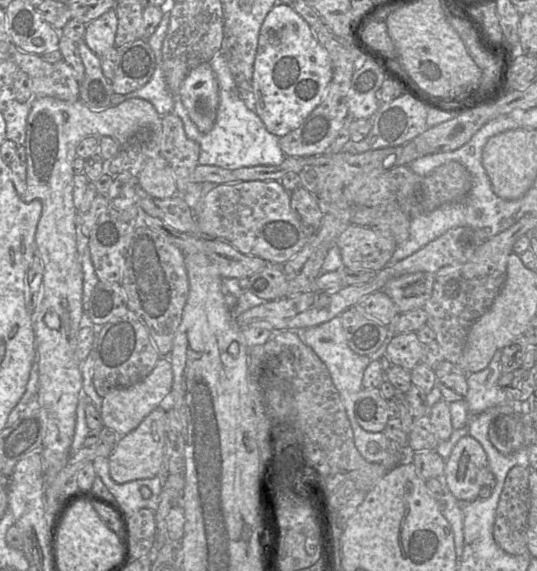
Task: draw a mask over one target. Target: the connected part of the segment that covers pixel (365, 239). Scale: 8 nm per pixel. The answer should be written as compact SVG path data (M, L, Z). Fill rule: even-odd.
M349 225L338 237L343 266L353 271L380 271L391 260L397 243L374 227Z

